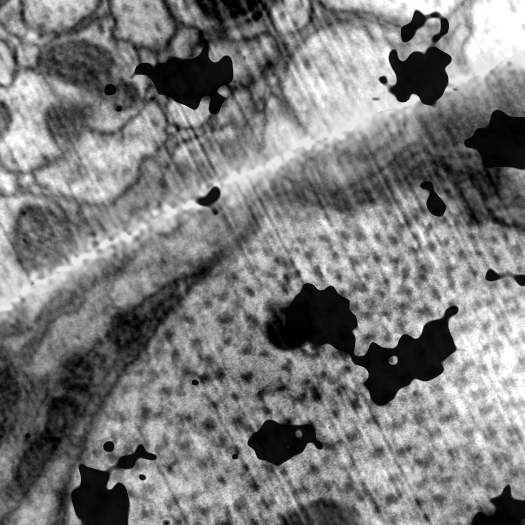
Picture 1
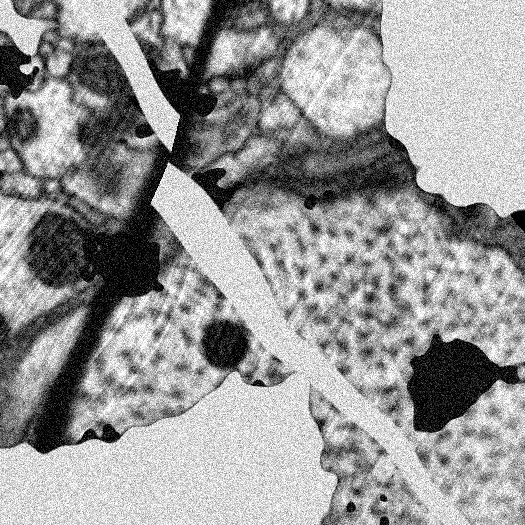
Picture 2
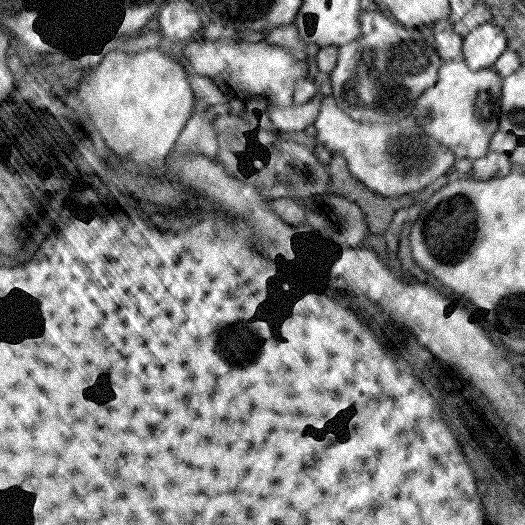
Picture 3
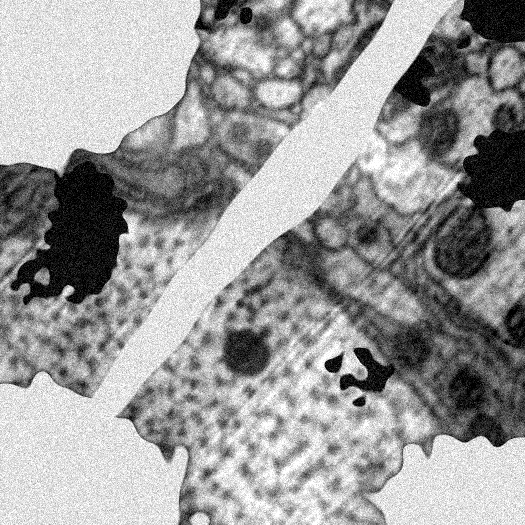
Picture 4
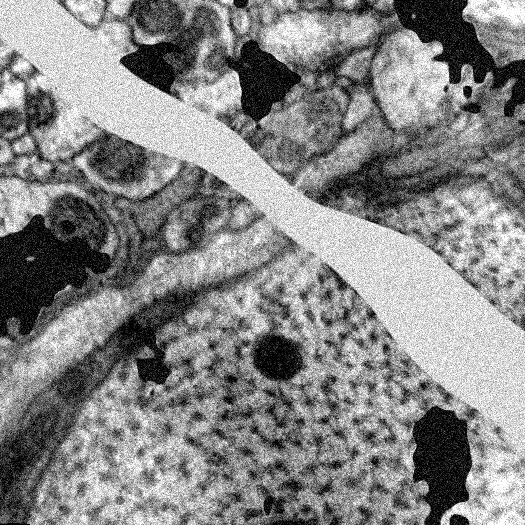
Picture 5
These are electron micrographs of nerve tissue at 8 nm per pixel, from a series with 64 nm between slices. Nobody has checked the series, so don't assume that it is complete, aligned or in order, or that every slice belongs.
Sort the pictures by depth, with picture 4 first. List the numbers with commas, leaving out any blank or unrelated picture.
4, 1, 2, 3, 5

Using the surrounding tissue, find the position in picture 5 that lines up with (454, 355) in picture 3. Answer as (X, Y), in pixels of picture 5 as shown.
(70, 354)

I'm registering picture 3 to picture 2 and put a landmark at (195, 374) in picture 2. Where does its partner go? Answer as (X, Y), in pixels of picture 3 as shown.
(270, 375)

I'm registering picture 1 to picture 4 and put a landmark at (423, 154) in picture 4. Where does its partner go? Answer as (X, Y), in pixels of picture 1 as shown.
(83, 146)

